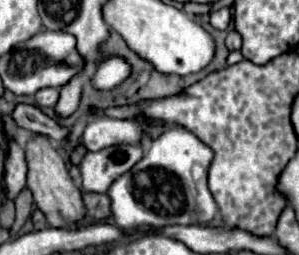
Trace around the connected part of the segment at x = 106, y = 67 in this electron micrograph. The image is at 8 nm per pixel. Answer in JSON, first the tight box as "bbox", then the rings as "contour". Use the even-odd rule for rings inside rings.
{"bbox":[91,56,131,90],"contour":[[[107,56],[95,64],[95,72],[91,74],[91,84],[97,90],[115,90],[131,76],[131,64],[123,56]]]}

